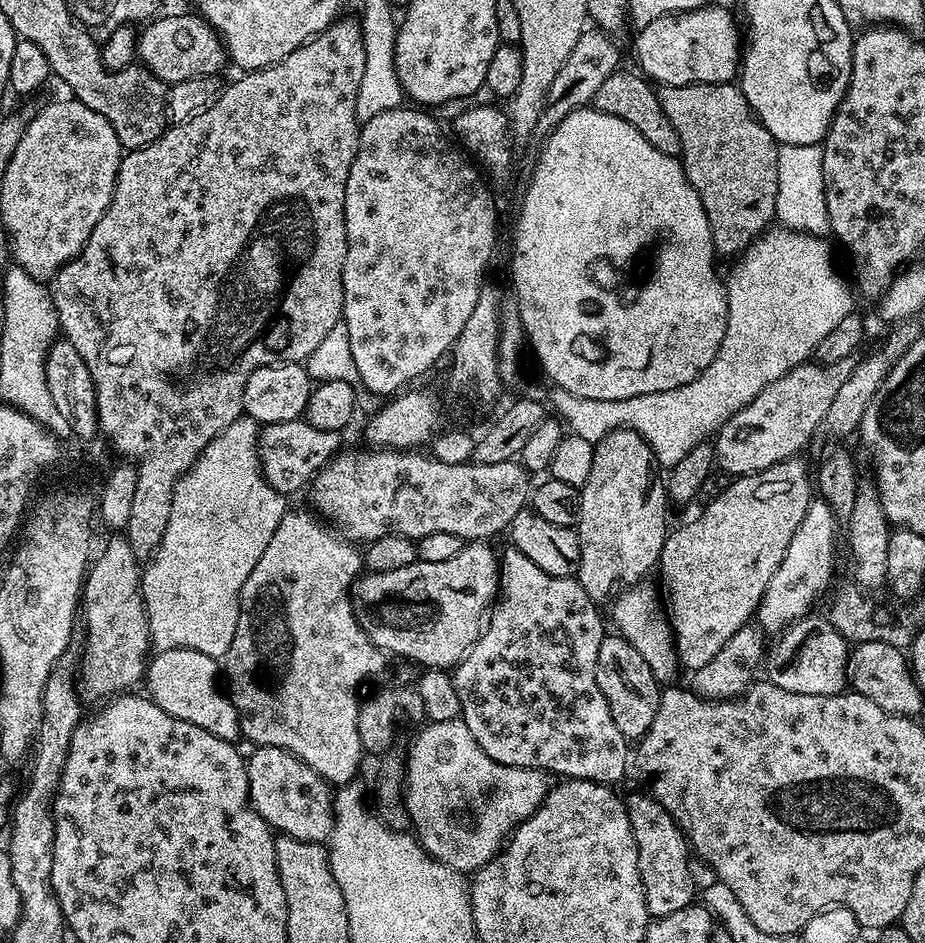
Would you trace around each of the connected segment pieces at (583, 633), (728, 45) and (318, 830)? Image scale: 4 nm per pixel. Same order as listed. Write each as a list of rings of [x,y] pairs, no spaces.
[[[511,546],[505,547],[505,552],[499,553],[500,561],[500,590],[486,617],[479,638],[472,644],[471,650],[465,654],[463,660],[456,665],[452,672],[454,690],[458,690],[458,702],[460,703],[460,716],[464,725],[474,734],[478,746],[486,750],[494,762],[502,762],[506,766],[515,768],[540,768],[543,772],[555,774],[560,778],[571,778],[574,780],[598,780],[607,781],[607,776],[613,776],[620,780],[624,776],[624,771],[628,768],[628,747],[630,741],[628,737],[614,726],[614,714],[610,714],[610,706],[606,706],[606,698],[602,690],[598,690],[598,678],[596,677],[596,663],[598,662],[598,646],[604,641],[606,629],[600,625],[600,612],[597,601],[591,600],[582,590],[580,581],[570,576],[551,576],[546,574],[546,570],[538,570],[522,550]]]
[[[705,6],[698,10],[663,16],[636,36],[639,71],[657,85],[727,84],[735,81],[742,59],[742,28],[724,8]]]
[[[260,746],[256,753],[247,757],[248,765],[248,798],[252,802],[252,809],[268,823],[268,827],[279,835],[301,840],[302,842],[316,843],[327,841],[332,834],[333,826],[333,789],[328,781],[306,762],[299,760],[294,754],[290,754],[281,748],[274,746]]]

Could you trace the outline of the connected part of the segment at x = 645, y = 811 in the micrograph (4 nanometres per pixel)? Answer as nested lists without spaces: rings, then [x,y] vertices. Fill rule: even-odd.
[[[647,791],[630,793],[624,800],[624,808],[630,818],[634,842],[638,846],[638,870],[649,917],[674,914],[674,910],[682,910],[687,904],[693,903],[698,896],[698,884],[696,888],[692,881],[688,837],[674,822],[671,814]]]

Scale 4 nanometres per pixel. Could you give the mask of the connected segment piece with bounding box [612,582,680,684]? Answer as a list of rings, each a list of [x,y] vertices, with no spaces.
[[[639,583],[625,587],[617,593],[613,599],[612,618],[617,626],[619,635],[626,639],[638,654],[646,661],[651,673],[654,674],[657,683],[670,684],[680,671],[679,656],[676,653],[675,637],[672,634],[671,621],[665,616],[662,600],[655,590],[646,586],[647,583]]]

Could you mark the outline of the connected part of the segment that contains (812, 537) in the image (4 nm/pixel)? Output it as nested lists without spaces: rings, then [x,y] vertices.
[[[814,498],[807,514],[799,523],[798,530],[790,540],[786,554],[779,563],[778,570],[770,580],[757,608],[756,622],[768,634],[779,634],[794,621],[807,615],[824,591],[832,576],[834,566],[834,546],[838,523],[828,503]]]

